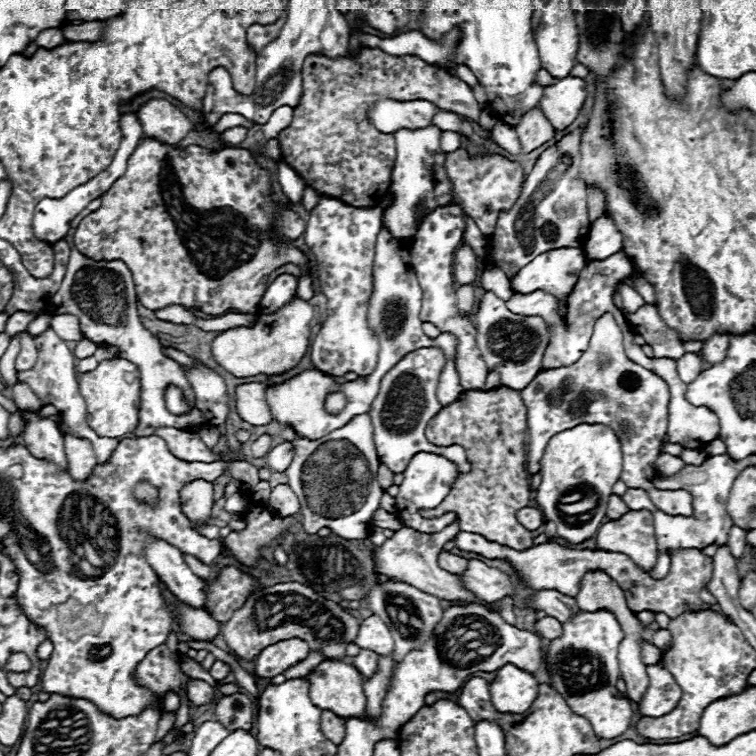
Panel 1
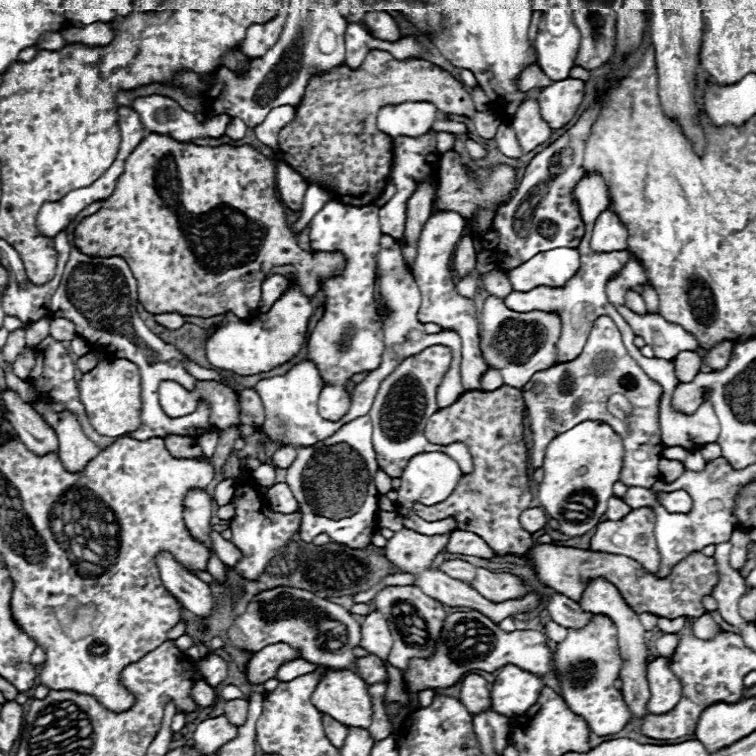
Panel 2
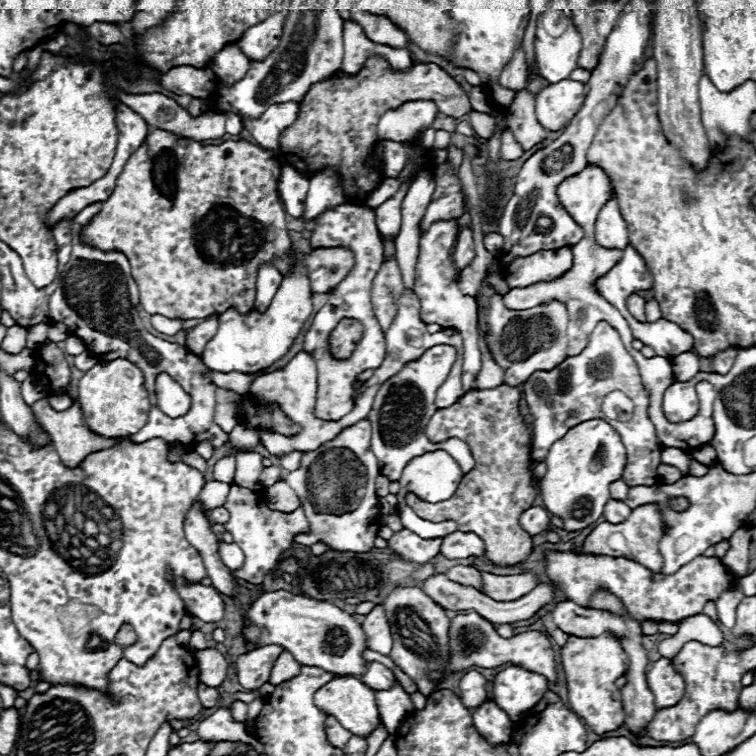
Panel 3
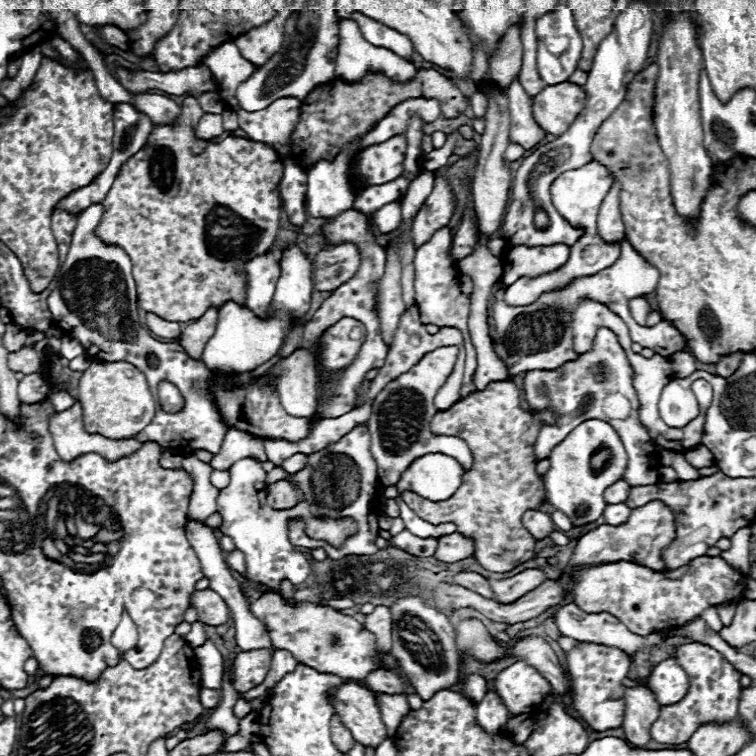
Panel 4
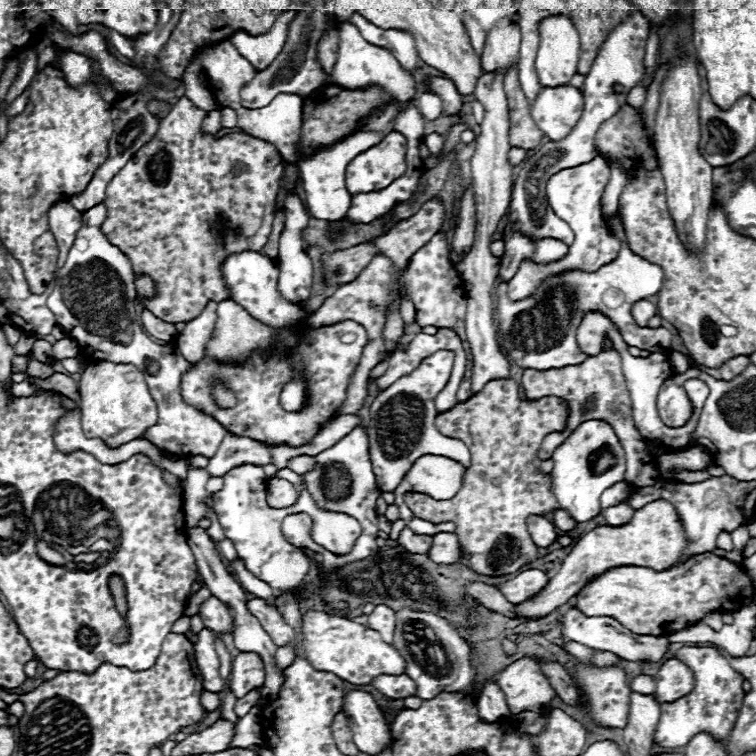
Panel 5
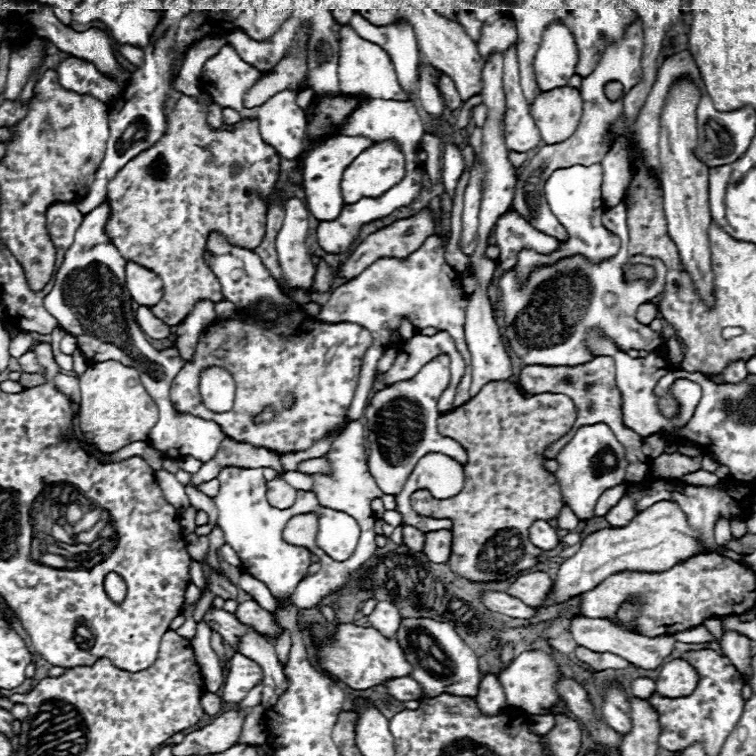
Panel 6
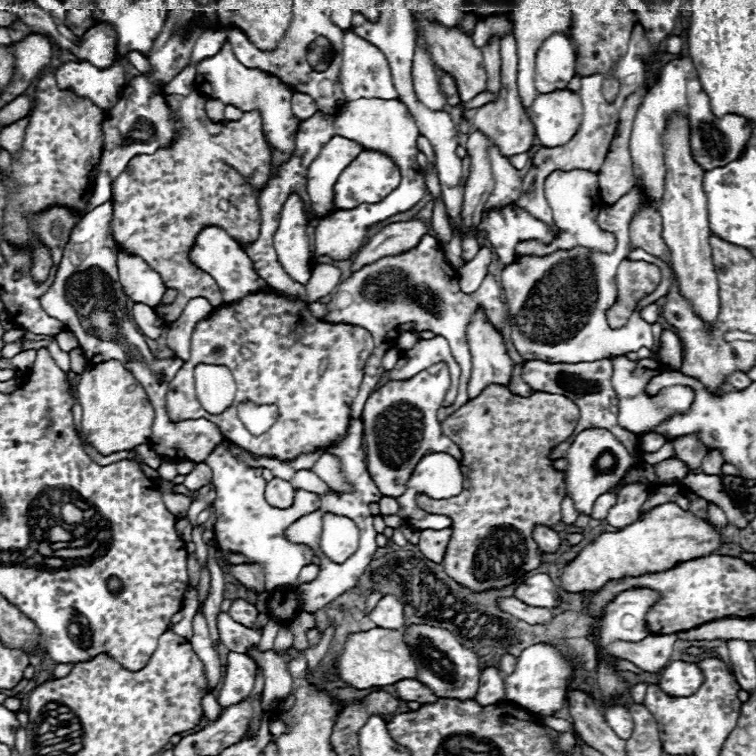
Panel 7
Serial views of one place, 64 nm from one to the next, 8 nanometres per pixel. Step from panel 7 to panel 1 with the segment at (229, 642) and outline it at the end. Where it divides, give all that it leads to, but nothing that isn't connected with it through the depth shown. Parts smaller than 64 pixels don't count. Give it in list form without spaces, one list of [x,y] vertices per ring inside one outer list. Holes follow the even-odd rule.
[[[148,540],[146,558],[178,600],[190,604],[190,608],[206,608],[206,582],[192,574],[178,548],[164,540]]]

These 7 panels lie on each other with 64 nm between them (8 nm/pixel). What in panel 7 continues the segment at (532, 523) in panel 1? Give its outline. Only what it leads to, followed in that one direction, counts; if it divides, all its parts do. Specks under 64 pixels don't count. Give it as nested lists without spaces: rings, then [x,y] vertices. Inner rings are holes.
[[[538,526],[538,528],[534,530],[534,542],[536,542],[538,548],[540,548],[542,552],[546,552],[546,554],[558,552],[558,548],[560,548],[560,544],[562,544],[560,536],[558,536],[552,528],[546,528],[546,526]]]

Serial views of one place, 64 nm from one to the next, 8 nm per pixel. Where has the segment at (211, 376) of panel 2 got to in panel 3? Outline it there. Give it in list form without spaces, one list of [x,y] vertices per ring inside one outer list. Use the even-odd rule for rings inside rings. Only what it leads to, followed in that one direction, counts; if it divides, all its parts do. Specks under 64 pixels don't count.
[[[212,372],[212,380],[216,386],[220,388],[226,388],[226,390],[232,390],[232,392],[238,392],[238,394],[244,394],[250,390],[250,384],[254,382],[254,378],[258,376],[256,374],[242,374],[242,372],[228,372],[228,374],[222,374],[222,372]]]

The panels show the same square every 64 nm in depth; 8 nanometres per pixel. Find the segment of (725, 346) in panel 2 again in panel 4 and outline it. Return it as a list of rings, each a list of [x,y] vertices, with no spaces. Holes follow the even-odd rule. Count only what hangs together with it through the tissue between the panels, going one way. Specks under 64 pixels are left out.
[[[740,352],[730,354],[730,356],[724,356],[724,358],[716,364],[716,372],[718,372],[722,378],[732,376],[732,374],[738,370],[740,362],[742,362],[742,354],[740,354]]]

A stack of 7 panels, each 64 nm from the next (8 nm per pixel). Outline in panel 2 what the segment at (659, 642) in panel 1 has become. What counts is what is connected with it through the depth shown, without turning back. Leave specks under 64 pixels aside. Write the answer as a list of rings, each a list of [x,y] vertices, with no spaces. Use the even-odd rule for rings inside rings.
[[[662,634],[658,640],[656,640],[656,650],[660,656],[672,656],[674,654],[674,648],[678,648],[680,644],[680,634]]]

